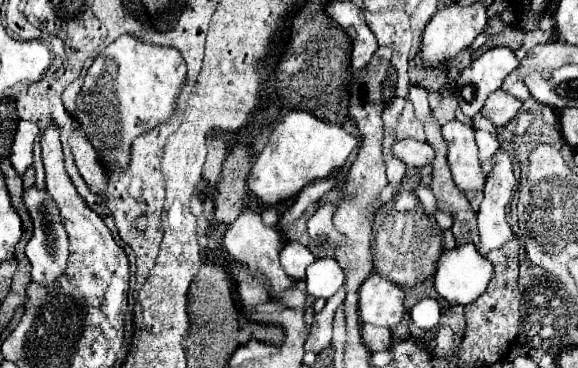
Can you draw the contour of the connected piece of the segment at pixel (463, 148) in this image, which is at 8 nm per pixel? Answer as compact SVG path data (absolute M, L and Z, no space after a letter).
M452 120L442 126L442 132L448 144L448 166L450 166L454 184L464 192L480 190L486 178L478 162L474 128L458 120Z

